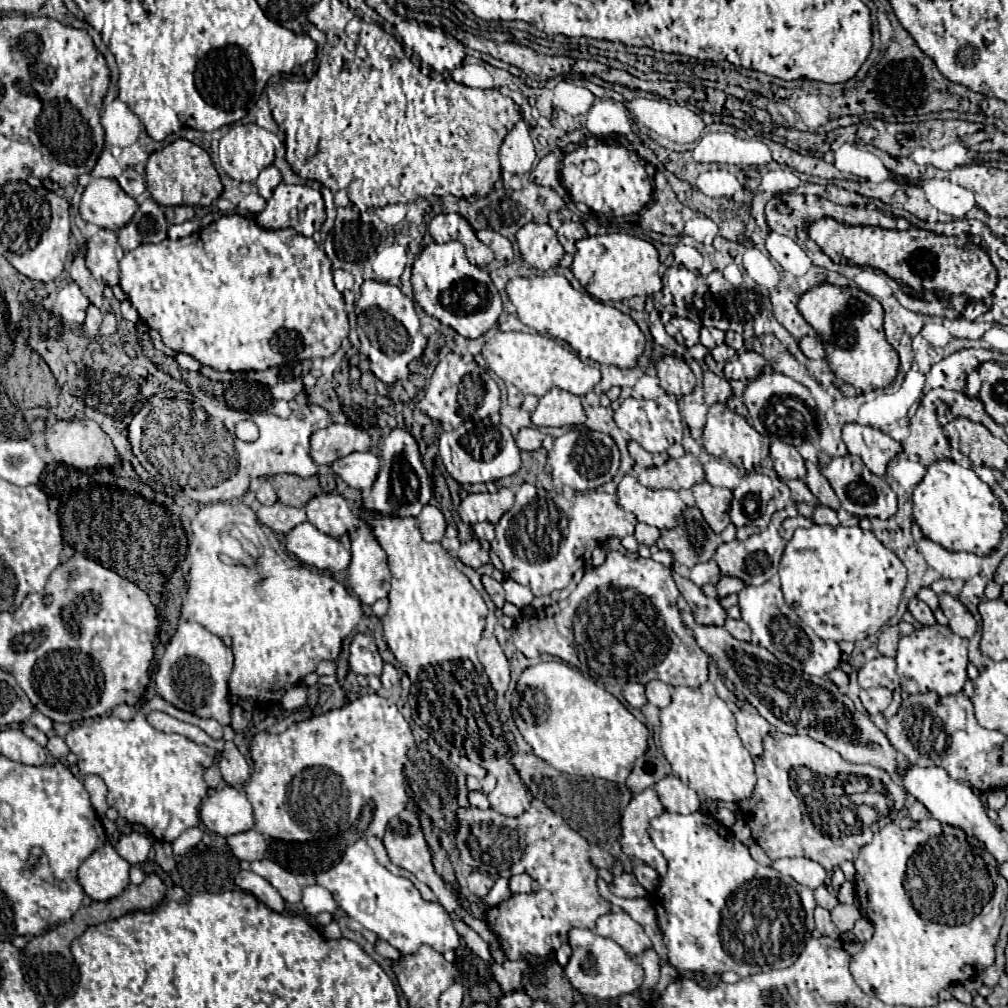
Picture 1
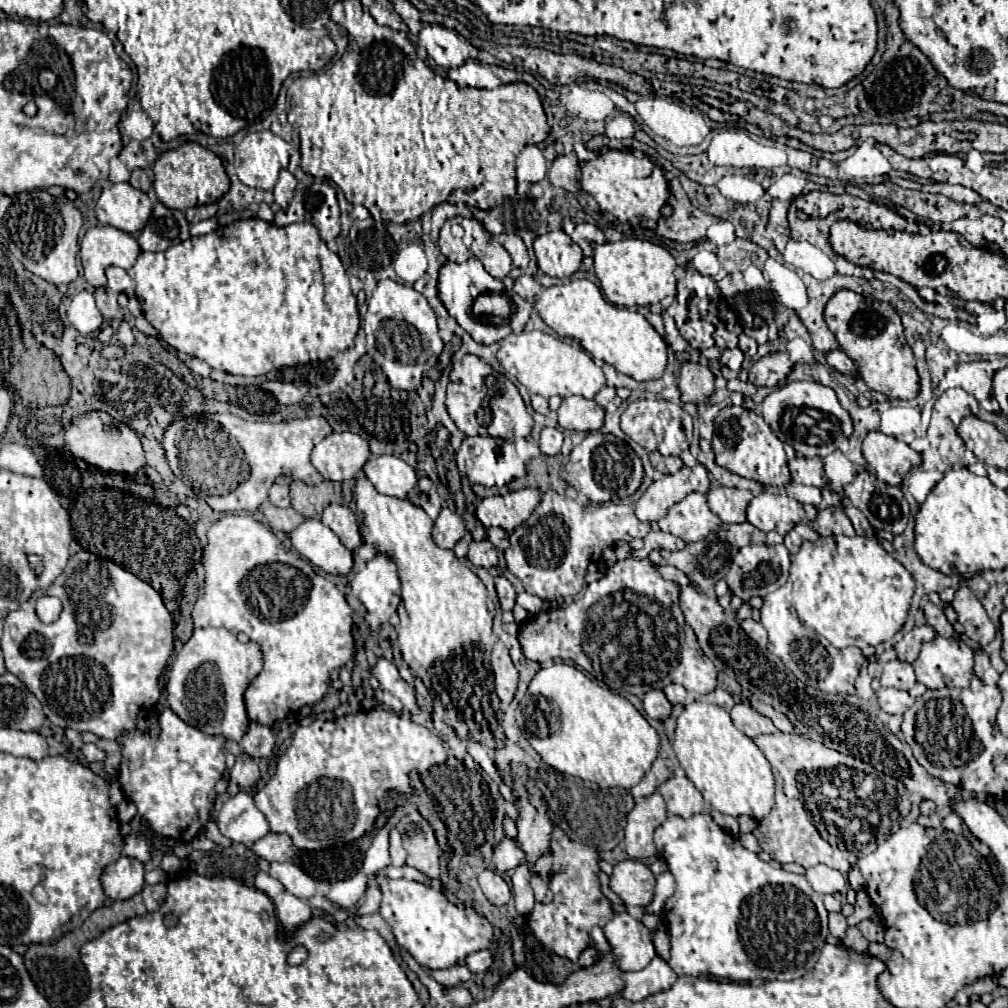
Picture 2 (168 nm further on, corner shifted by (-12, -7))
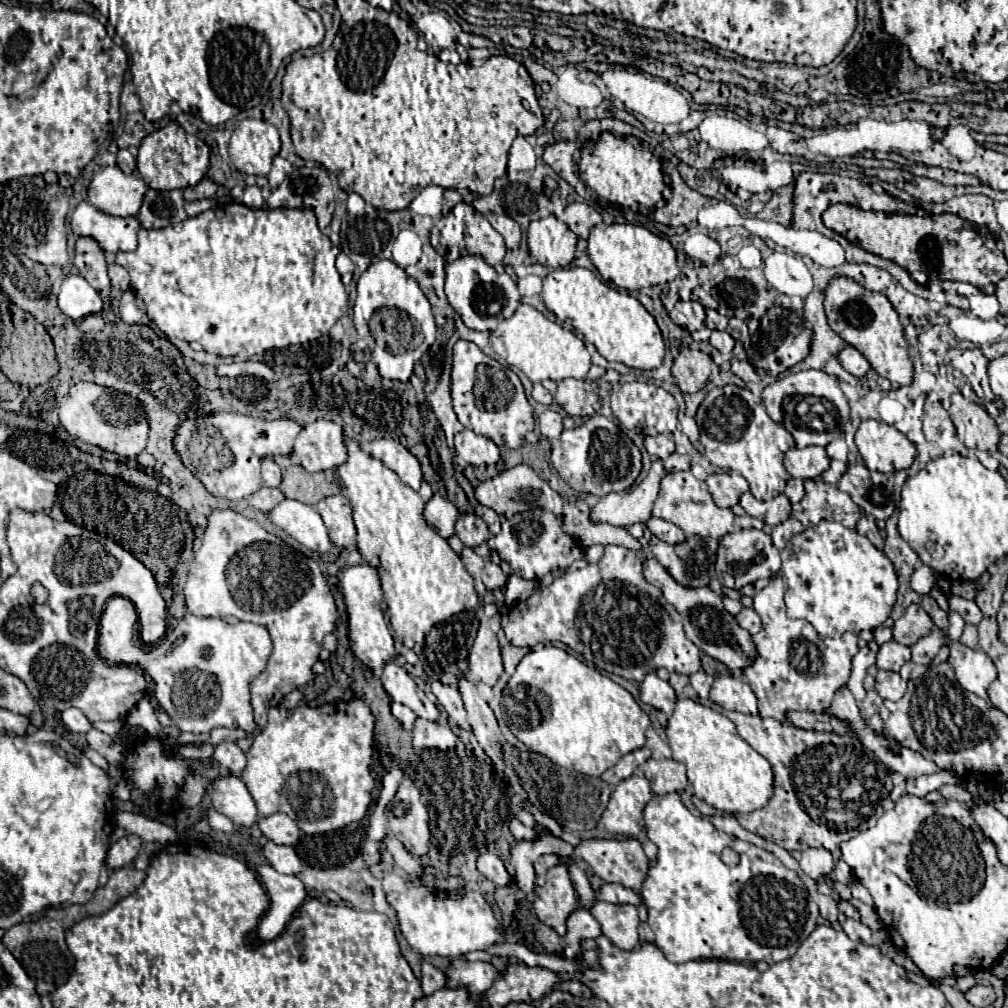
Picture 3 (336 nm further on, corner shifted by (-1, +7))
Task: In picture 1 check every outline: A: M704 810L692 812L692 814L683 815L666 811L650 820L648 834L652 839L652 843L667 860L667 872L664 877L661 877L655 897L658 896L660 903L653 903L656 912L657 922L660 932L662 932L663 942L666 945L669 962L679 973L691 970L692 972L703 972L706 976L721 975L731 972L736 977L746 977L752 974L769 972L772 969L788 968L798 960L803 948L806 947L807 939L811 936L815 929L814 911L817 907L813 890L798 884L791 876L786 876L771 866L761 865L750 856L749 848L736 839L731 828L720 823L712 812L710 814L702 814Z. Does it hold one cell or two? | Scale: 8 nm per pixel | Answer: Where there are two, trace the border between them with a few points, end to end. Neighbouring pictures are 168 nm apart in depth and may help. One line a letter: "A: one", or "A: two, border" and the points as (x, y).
A: one

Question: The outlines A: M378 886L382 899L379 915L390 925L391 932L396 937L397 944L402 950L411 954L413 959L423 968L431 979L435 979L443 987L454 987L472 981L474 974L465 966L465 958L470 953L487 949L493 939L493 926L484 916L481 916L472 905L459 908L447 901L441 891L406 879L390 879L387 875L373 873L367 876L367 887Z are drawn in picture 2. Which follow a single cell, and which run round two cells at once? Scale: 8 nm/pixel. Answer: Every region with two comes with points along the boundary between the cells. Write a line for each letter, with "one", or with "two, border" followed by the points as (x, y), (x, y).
A: two, border (464, 965), (458, 963), (445, 968), (426, 967), (424, 969)

